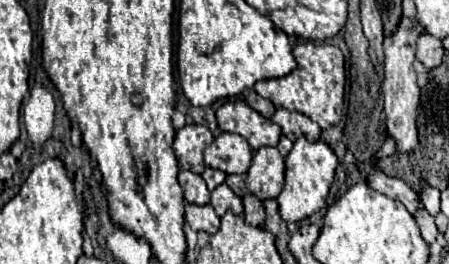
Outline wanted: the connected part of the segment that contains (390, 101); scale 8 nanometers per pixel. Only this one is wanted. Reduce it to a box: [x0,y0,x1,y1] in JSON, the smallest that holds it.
[382,18,420,152]

